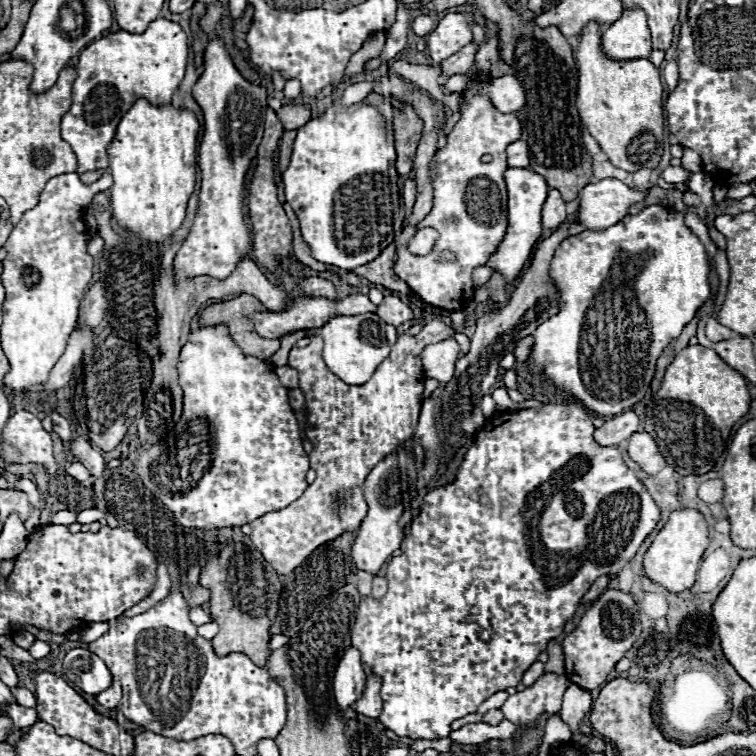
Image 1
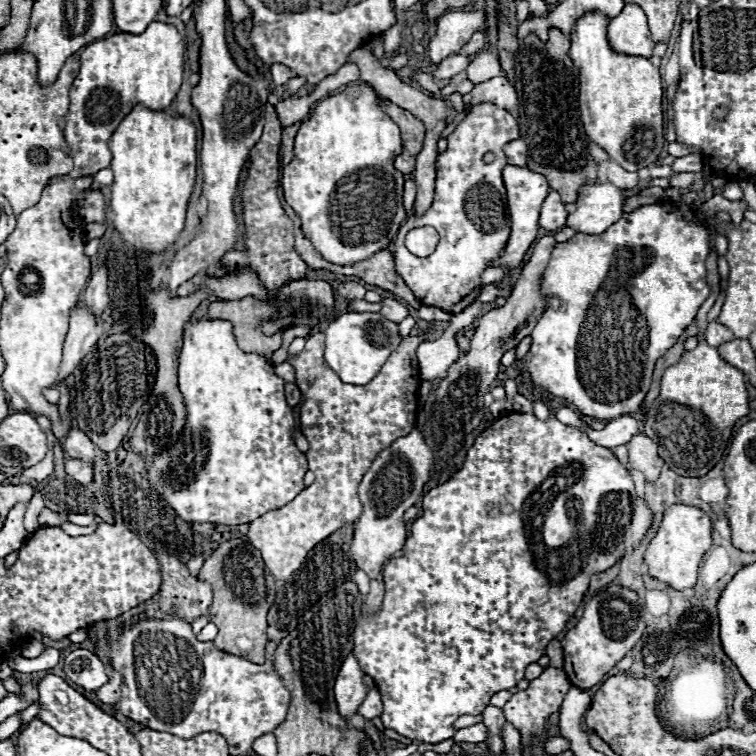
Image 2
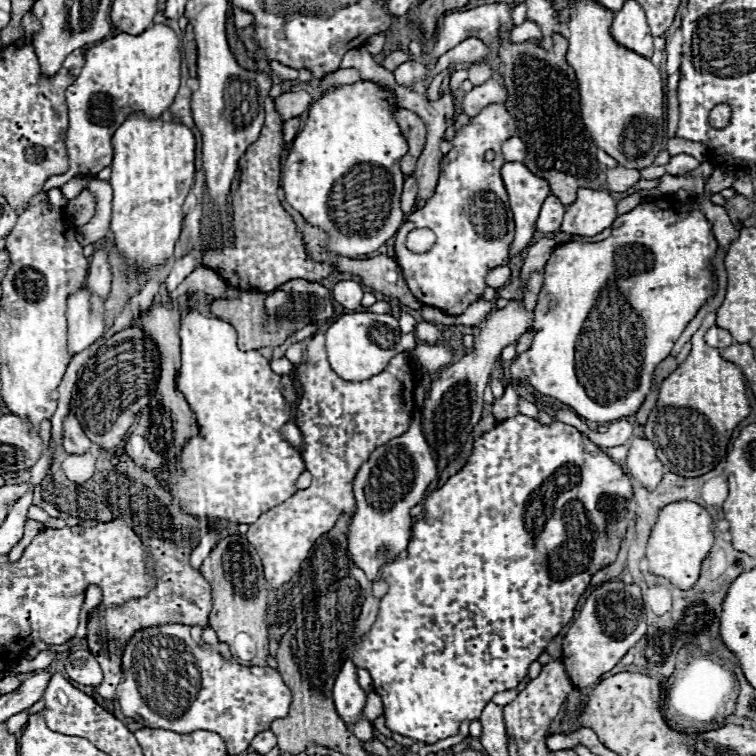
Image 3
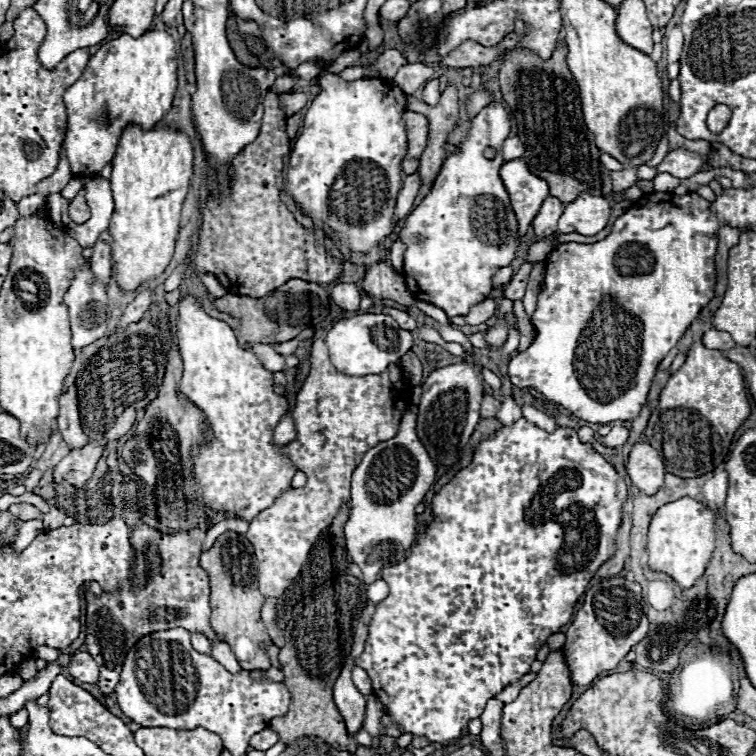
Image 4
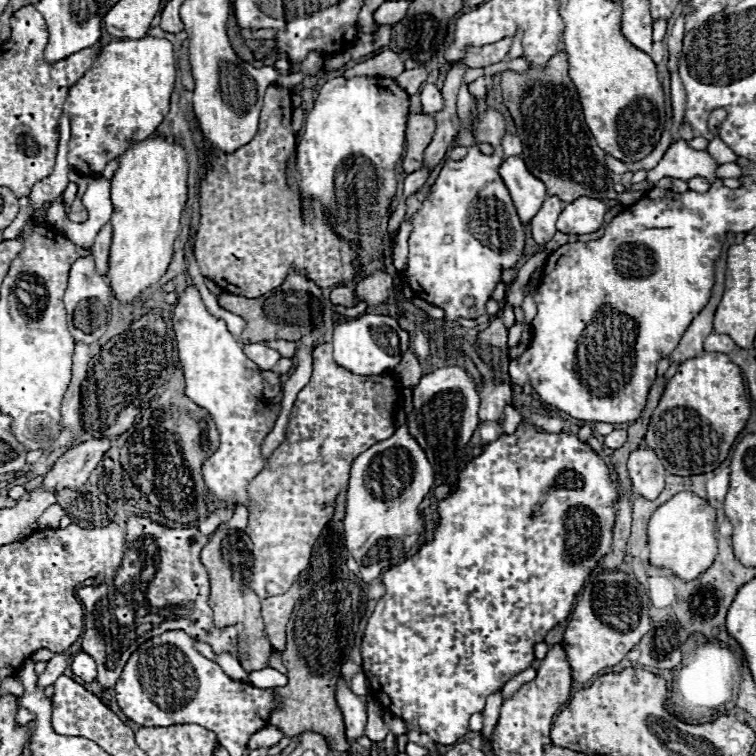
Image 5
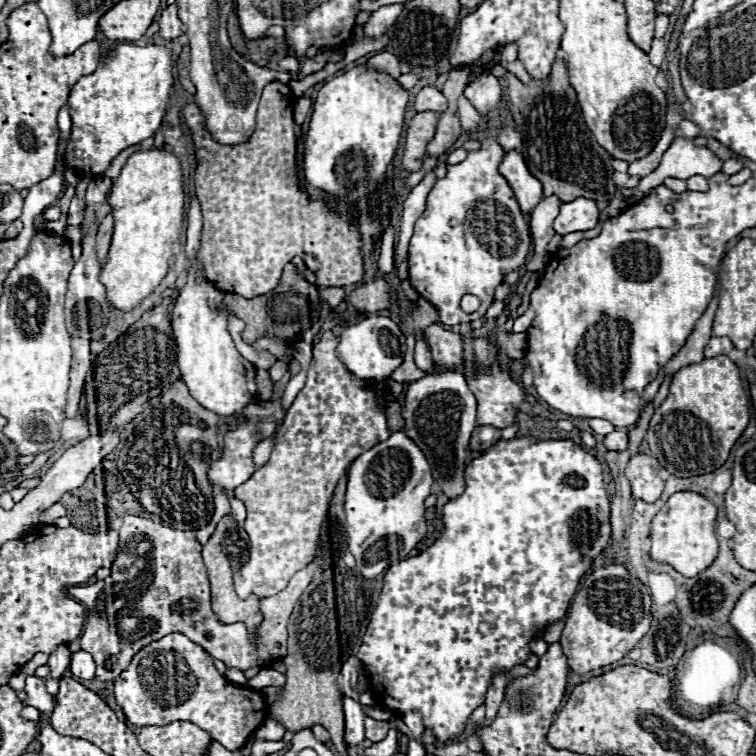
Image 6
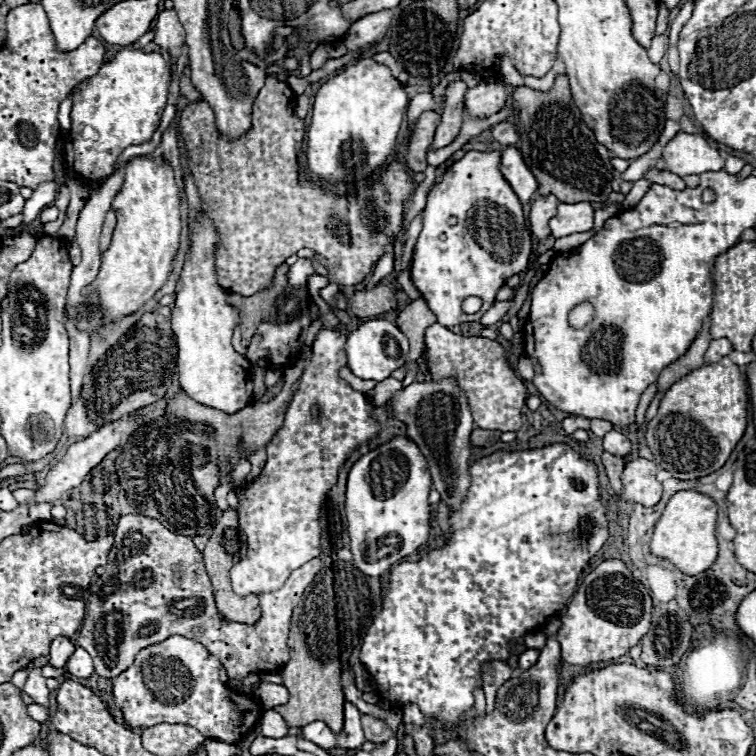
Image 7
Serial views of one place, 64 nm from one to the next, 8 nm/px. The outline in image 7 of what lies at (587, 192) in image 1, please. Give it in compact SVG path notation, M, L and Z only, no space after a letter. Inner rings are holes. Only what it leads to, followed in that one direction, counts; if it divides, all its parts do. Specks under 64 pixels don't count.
M590 202L558 204L558 214L550 220L552 236L562 238L576 232L588 232L594 228L594 208Z

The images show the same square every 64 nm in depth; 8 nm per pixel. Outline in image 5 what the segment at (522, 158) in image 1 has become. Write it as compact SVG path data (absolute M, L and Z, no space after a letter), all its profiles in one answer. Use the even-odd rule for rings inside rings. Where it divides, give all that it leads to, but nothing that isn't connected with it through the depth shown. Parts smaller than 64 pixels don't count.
M506 134L506 136L504 136L502 148L504 148L504 158L520 156L520 154L522 154L522 142L520 142L518 136L512 136L512 134Z

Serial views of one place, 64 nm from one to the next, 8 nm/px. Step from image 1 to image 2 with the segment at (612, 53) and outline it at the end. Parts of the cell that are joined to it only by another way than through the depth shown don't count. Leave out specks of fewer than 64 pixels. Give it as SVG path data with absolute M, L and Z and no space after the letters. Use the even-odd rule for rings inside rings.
M626 4L624 10L610 20L606 36L610 48L618 54L642 56L642 58L652 56L654 42L650 40L646 14L636 4Z

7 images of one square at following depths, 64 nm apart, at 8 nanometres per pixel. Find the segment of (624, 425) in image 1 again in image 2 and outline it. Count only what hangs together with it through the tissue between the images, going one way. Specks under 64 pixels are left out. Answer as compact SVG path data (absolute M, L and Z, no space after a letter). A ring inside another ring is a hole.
M624 414L620 418L614 418L614 420L608 420L606 426L602 430L592 430L592 428L584 428L590 436L592 442L596 442L598 446L604 446L604 448L616 448L616 446L622 446L626 444L636 432L640 432L638 428L638 420L632 418L630 414Z

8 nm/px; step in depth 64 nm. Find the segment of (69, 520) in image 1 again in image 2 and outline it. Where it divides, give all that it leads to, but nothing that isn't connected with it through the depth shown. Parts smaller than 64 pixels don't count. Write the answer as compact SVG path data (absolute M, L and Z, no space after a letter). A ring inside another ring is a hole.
M44 508L38 516L40 526L60 526L68 521L68 514L54 513L48 508Z

